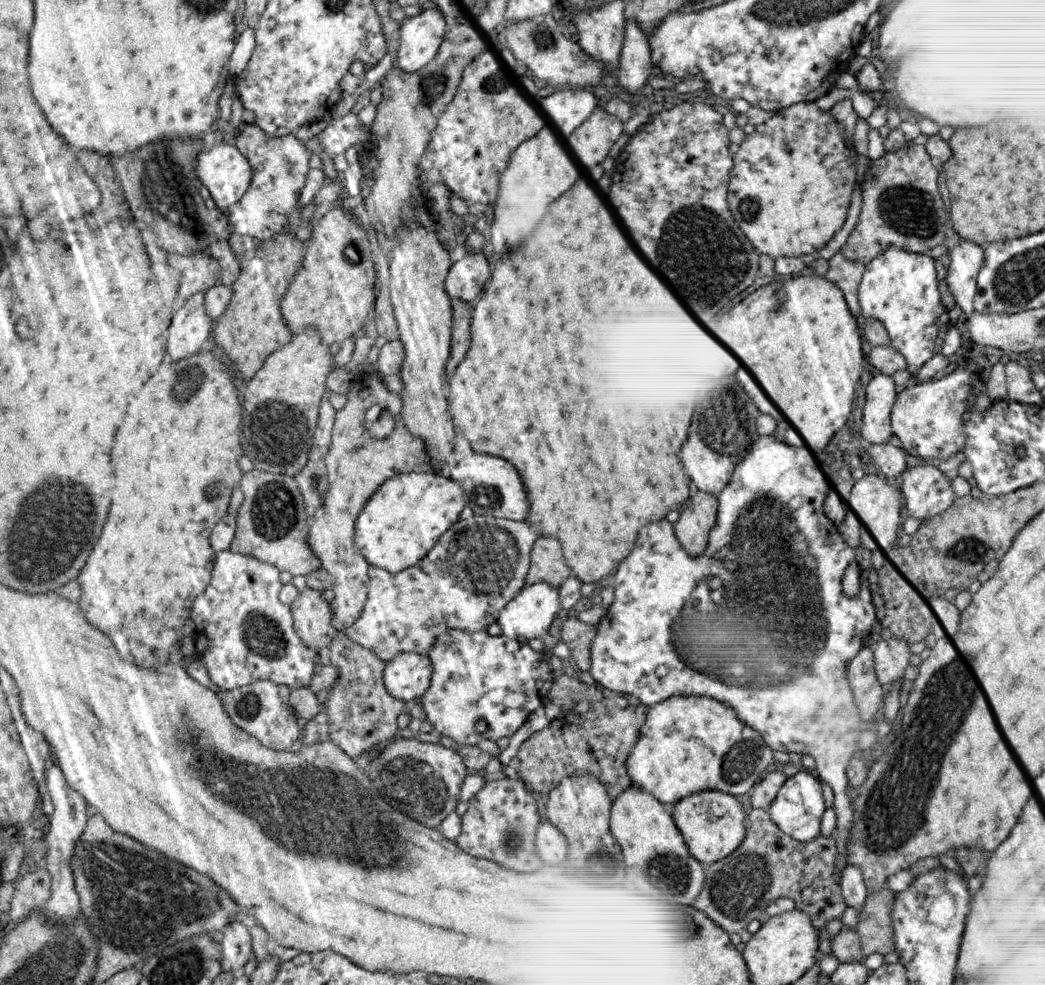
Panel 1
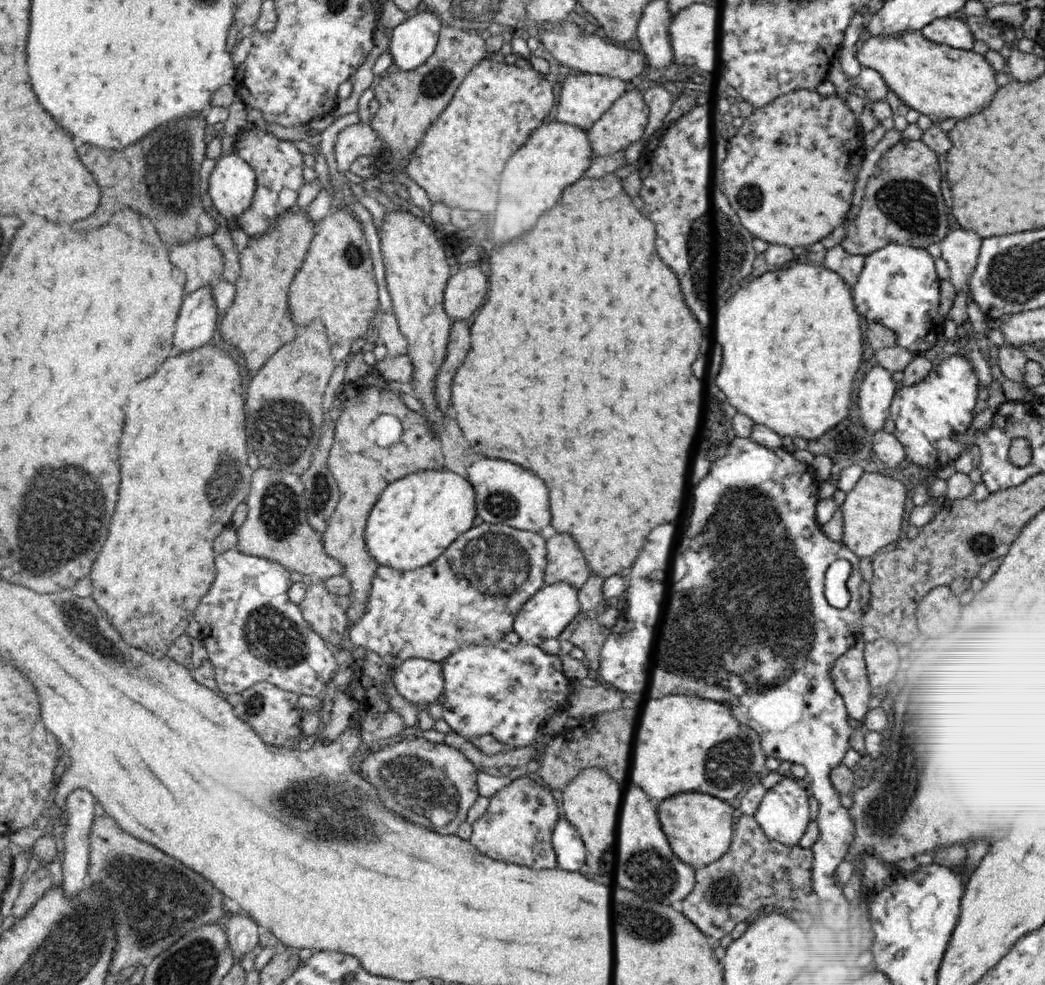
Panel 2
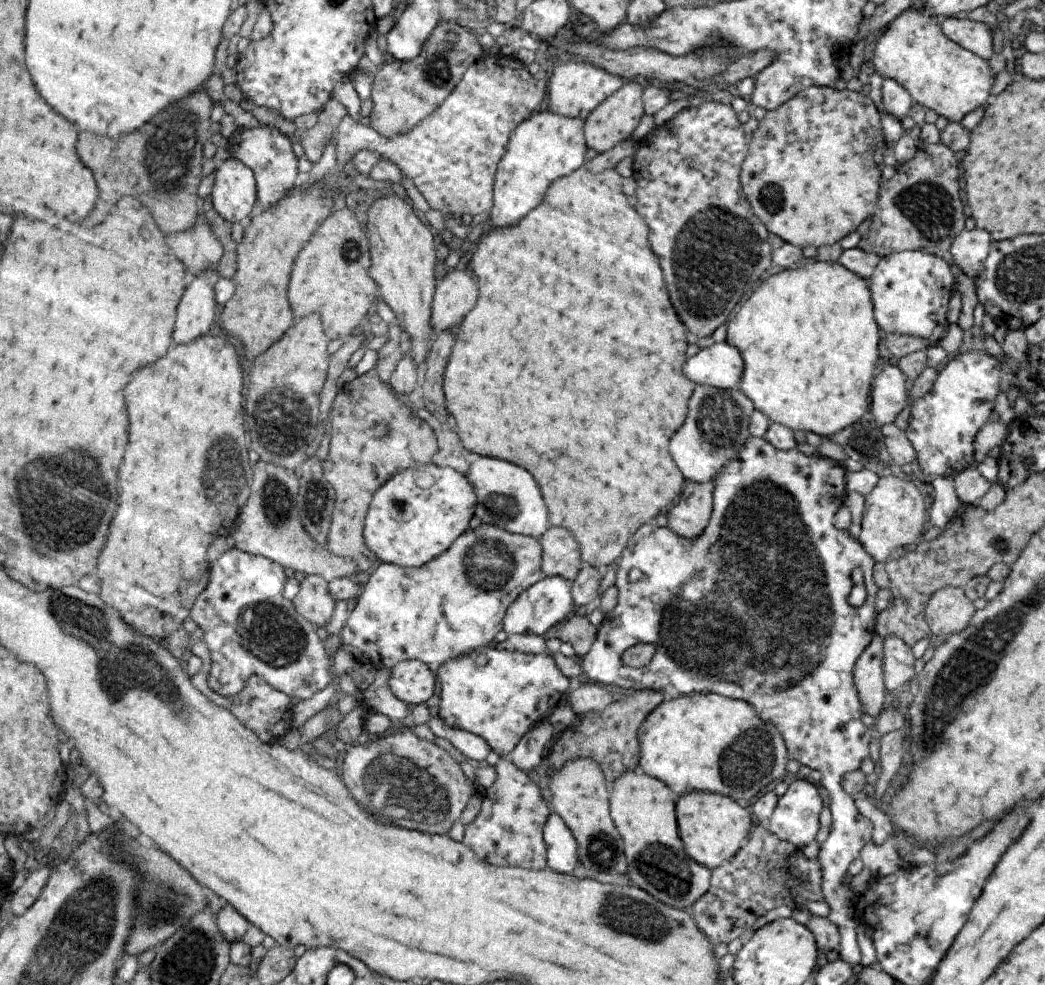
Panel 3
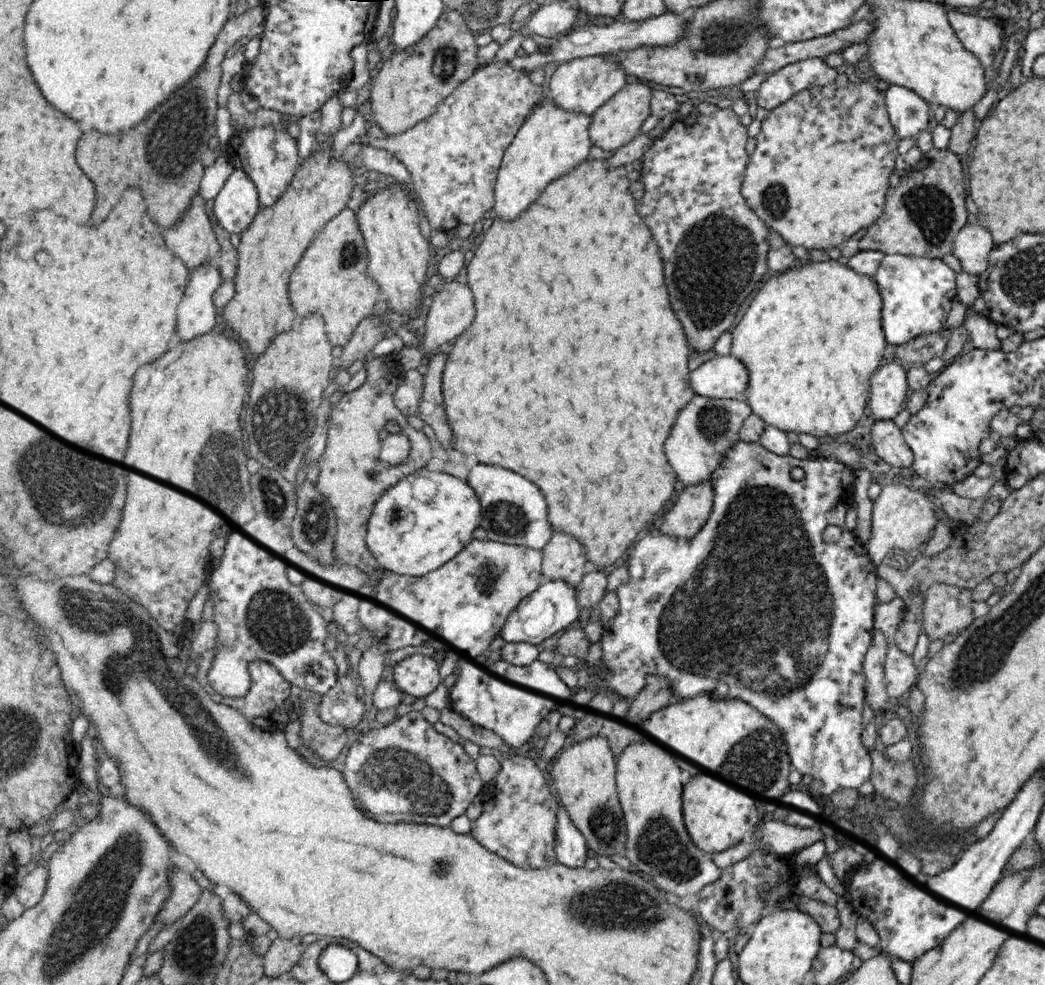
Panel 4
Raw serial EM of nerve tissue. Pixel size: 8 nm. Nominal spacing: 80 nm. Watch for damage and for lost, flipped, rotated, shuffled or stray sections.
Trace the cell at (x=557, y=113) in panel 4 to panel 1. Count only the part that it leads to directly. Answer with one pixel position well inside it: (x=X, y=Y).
(x=545, y=169)

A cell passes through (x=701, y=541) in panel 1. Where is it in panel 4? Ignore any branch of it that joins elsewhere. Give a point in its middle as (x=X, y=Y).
(x=688, y=515)

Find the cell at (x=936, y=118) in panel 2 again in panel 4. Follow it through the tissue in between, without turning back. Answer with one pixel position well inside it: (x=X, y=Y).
(x=912, y=46)

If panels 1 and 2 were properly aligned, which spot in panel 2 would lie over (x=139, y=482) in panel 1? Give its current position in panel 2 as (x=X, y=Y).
(x=140, y=484)

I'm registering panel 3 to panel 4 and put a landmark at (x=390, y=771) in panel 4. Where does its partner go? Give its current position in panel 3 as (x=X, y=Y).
(x=385, y=781)

